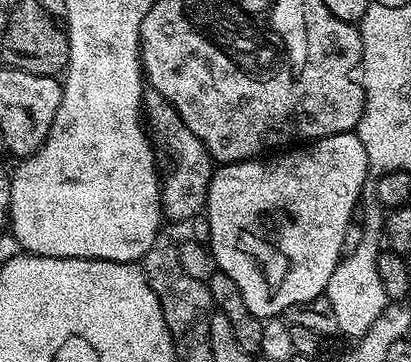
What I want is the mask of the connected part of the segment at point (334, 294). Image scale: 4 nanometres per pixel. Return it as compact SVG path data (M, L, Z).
M375 183L365 184L362 200L362 212L364 208L362 225L365 233L362 242L354 253L345 255L341 259L334 274L330 274L330 282L326 289L330 306L334 306L334 314L338 317L340 332L343 335L352 336L351 338L359 338L364 332L370 330L390 303L386 290L382 286L382 278L378 278L378 258L382 251L382 233L386 212L375 194Z

